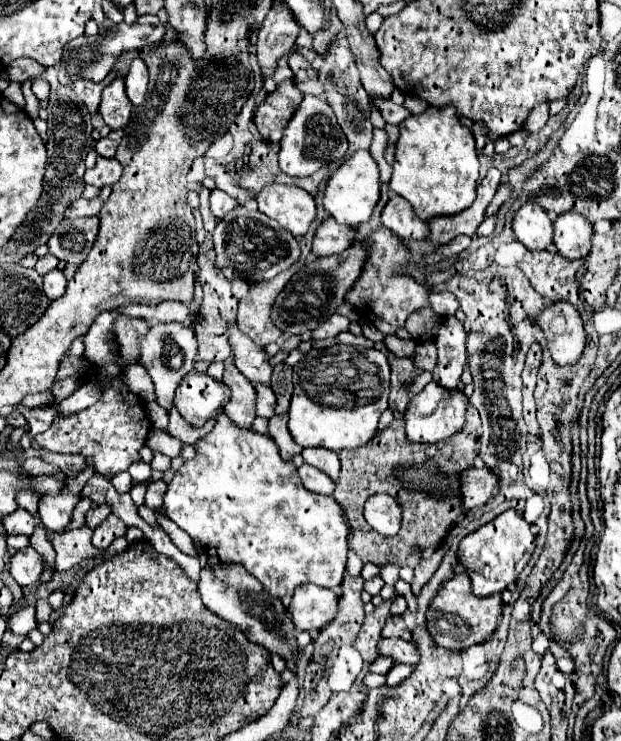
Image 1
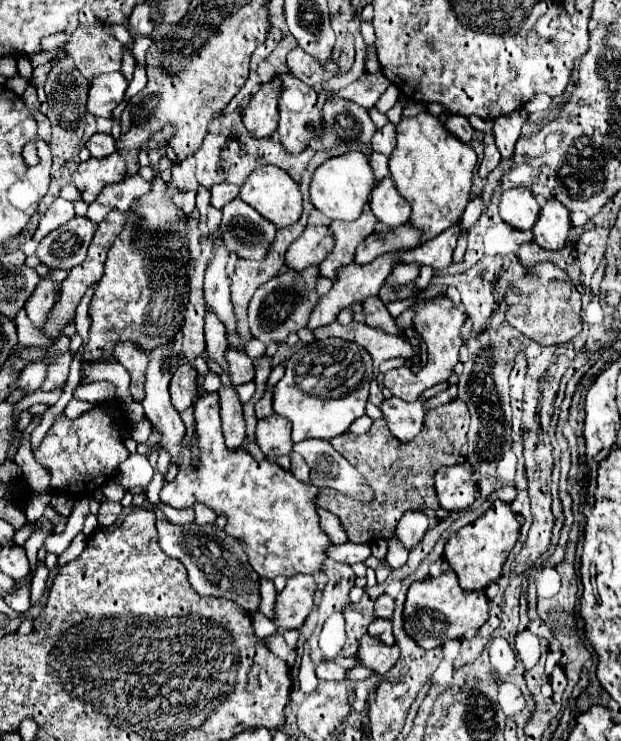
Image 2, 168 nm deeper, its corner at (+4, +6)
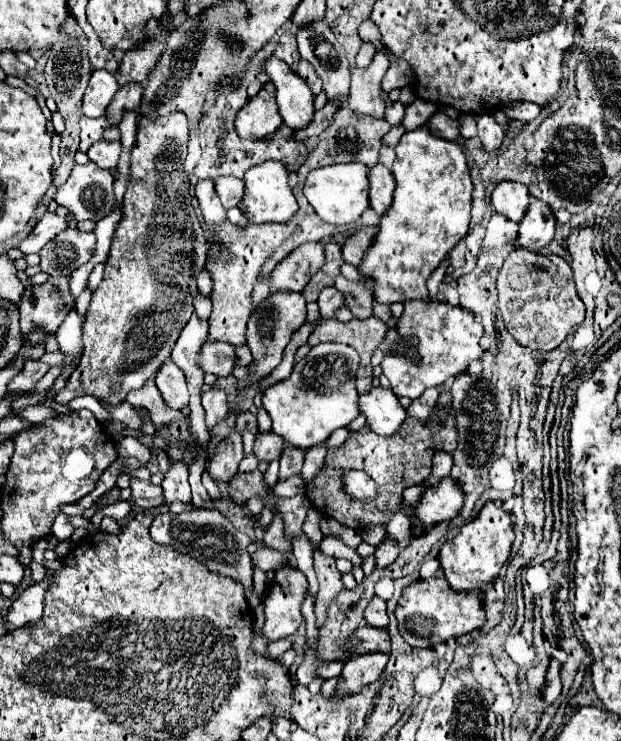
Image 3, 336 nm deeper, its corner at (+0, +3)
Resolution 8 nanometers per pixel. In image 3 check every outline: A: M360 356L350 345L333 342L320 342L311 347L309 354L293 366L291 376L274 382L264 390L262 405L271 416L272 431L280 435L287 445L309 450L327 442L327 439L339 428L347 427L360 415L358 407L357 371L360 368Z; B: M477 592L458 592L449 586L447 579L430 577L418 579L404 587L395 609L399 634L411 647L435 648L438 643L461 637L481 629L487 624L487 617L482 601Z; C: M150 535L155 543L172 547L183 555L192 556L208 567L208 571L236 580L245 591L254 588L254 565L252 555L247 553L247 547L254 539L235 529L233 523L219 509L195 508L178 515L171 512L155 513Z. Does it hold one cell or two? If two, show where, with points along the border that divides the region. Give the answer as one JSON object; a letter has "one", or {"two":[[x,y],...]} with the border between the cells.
{"A":"one","B":"one","C":"one"}

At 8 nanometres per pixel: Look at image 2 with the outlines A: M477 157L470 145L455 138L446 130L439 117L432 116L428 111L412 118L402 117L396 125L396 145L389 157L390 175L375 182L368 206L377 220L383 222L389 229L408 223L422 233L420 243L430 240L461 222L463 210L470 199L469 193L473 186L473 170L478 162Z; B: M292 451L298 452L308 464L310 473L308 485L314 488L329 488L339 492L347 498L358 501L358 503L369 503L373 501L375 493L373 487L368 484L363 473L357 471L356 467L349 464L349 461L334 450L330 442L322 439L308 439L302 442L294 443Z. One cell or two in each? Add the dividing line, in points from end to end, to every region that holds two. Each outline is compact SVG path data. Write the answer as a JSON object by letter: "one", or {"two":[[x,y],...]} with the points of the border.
{"A":{"two":[[390,175],[396,191],[409,205],[408,223]]},"B":"one"}

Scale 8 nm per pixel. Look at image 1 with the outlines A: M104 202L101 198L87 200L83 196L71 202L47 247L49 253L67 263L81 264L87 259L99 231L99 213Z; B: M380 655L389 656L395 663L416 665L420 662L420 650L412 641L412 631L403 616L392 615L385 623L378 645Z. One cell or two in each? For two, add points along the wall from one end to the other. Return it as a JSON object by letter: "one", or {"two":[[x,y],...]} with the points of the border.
{"A":{"two":[[97,216],[81,216],[75,219],[65,217]]},"B":{"two":[[382,637],[400,637],[411,641]]}}

